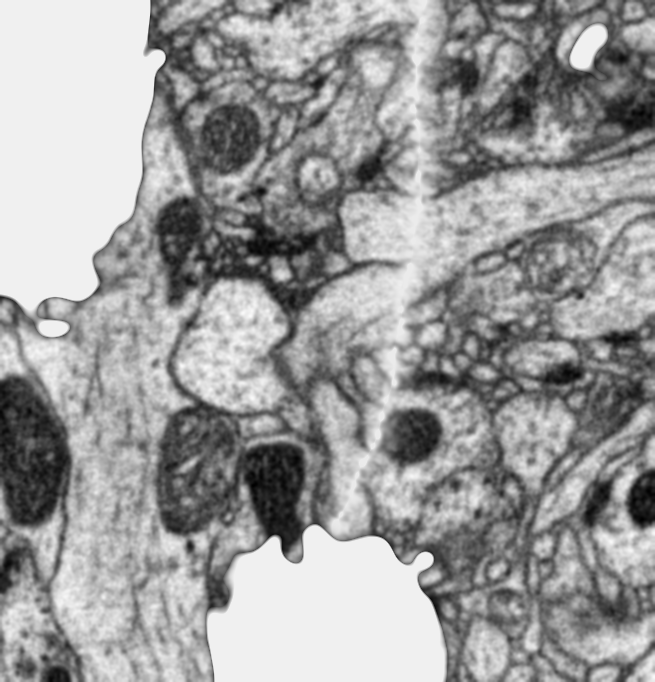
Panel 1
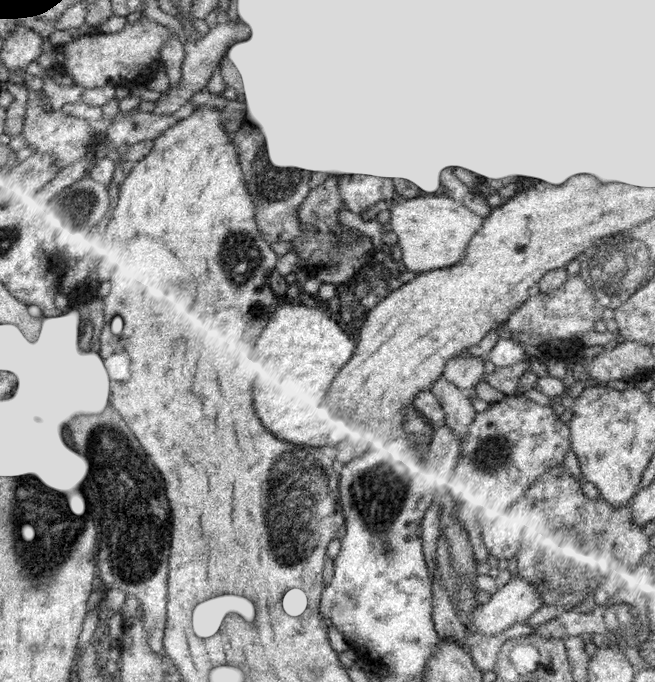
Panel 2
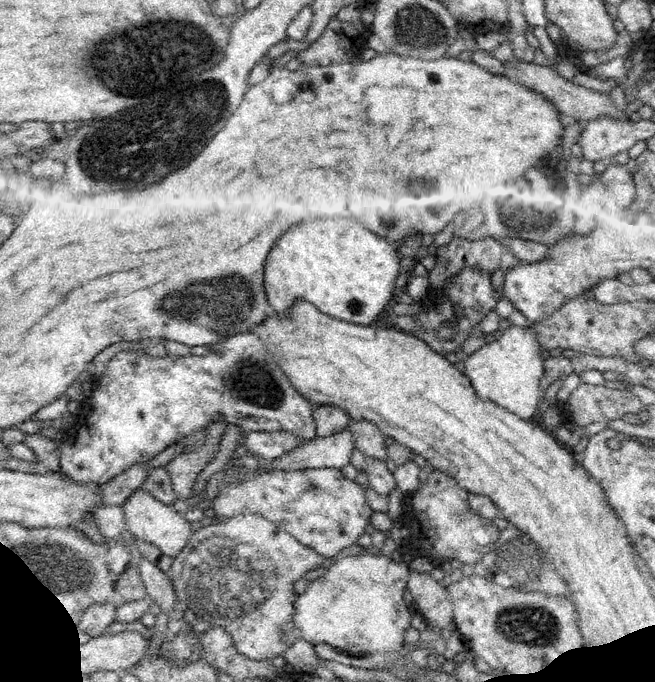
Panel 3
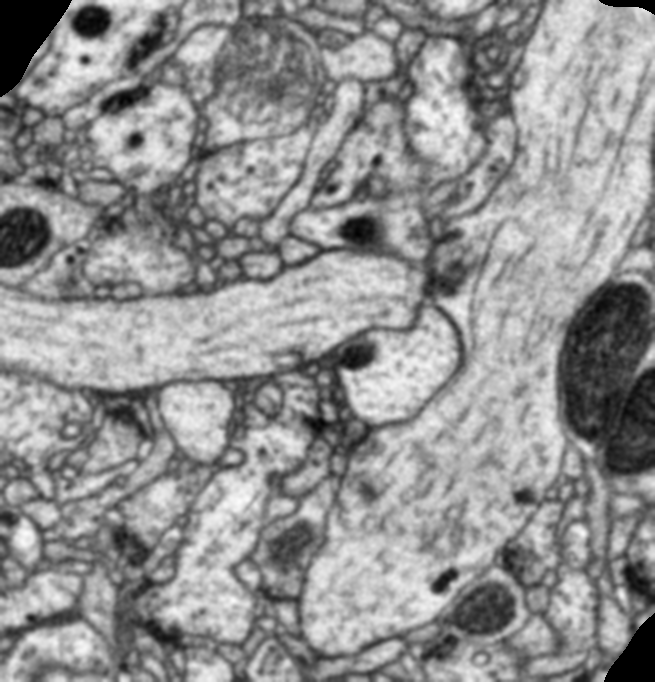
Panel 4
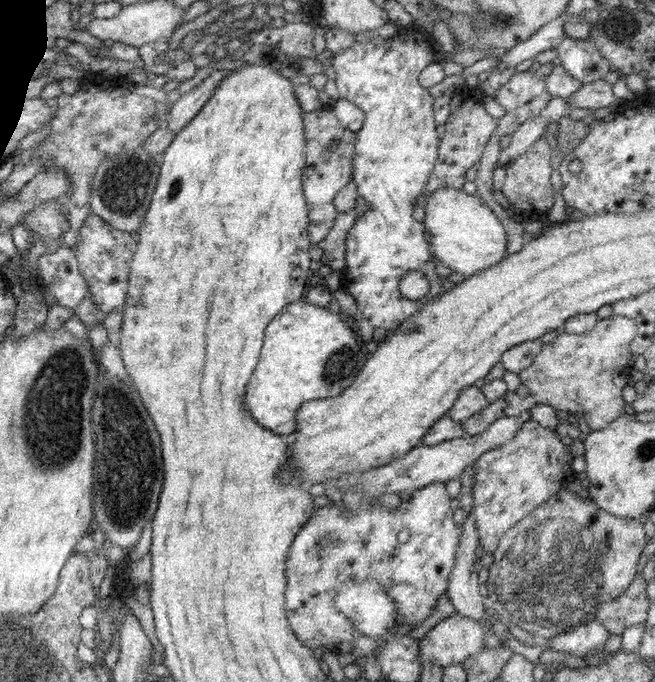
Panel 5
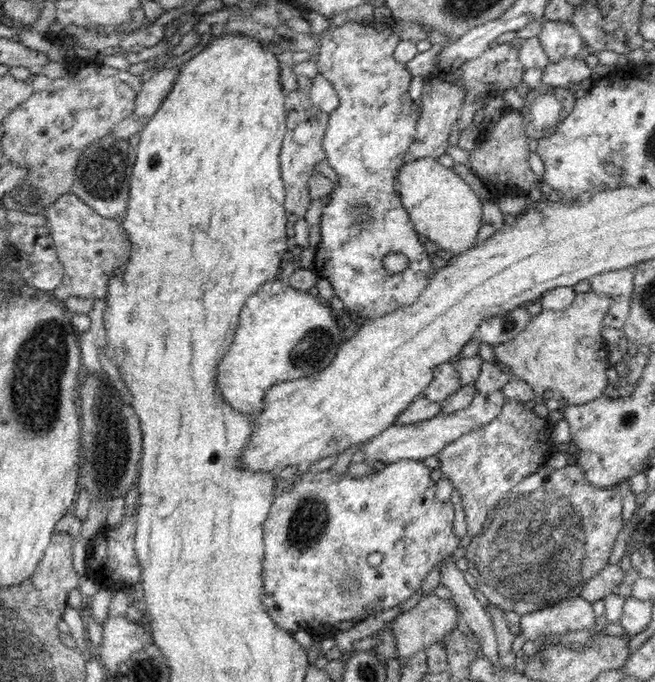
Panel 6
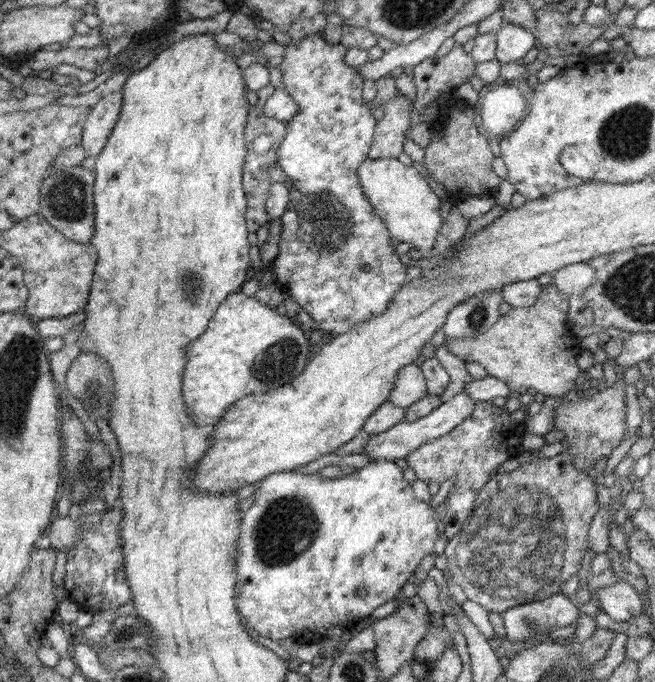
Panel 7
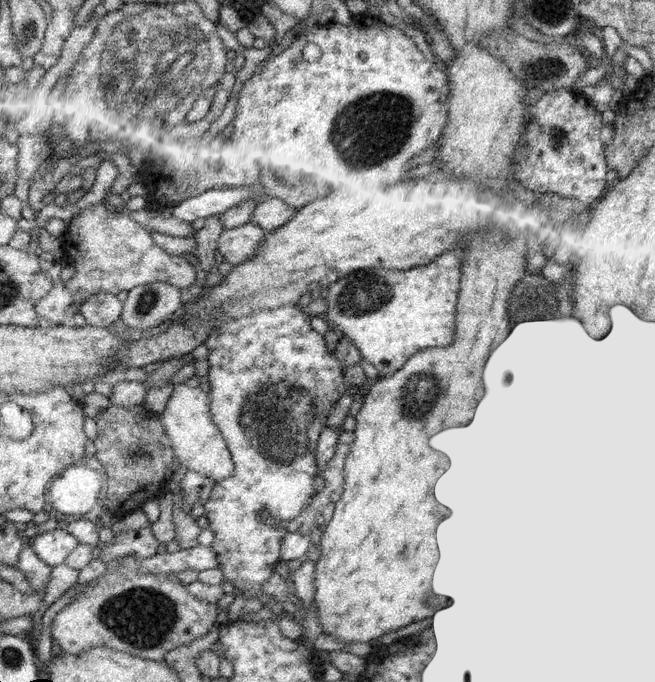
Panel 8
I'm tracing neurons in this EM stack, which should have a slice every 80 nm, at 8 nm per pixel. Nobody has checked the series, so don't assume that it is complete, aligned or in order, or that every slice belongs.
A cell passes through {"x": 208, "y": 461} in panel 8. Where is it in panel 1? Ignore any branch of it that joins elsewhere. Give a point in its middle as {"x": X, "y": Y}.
{"x": 380, "y": 226}

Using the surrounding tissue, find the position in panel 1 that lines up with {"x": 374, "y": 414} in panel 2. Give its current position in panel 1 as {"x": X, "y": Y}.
{"x": 295, "y": 396}

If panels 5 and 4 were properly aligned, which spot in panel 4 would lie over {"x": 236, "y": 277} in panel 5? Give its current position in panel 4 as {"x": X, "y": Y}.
{"x": 423, "y": 475}

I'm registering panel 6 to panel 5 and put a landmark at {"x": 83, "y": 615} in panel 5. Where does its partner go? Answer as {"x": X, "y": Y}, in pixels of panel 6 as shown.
{"x": 66, "y": 595}

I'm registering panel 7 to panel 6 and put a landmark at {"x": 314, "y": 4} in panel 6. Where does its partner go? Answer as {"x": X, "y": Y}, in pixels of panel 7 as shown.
{"x": 266, "y": 12}

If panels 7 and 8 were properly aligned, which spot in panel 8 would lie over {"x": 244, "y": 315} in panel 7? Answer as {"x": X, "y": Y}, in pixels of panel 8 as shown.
{"x": 377, "y": 352}

